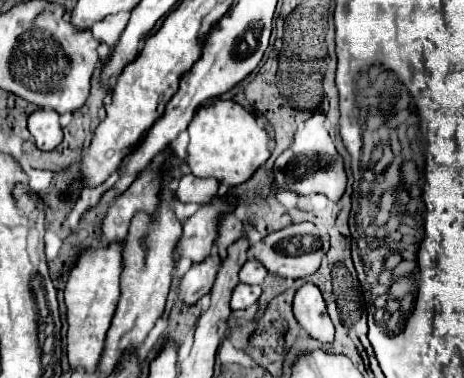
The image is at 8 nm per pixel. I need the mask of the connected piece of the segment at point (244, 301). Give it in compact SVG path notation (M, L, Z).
M239 283L233 289L233 297L231 297L231 309L247 309L249 305L253 305L261 295L261 287L259 285L245 285Z

